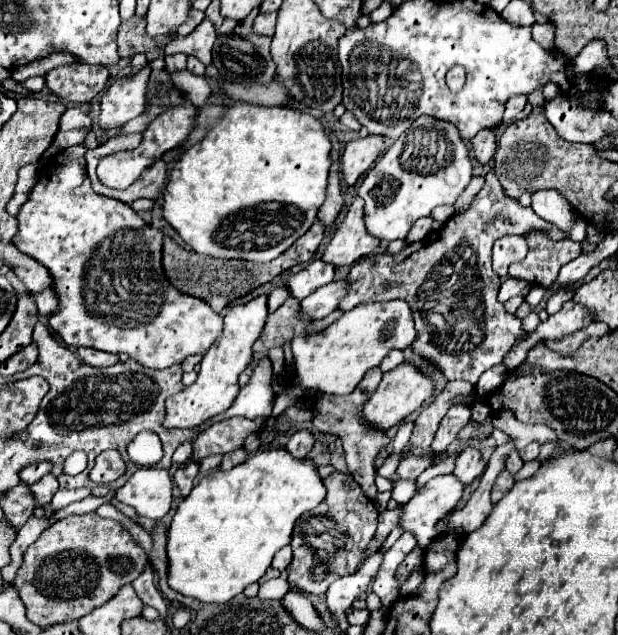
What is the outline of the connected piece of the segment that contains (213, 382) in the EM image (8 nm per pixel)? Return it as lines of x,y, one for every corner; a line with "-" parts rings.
266,296
254,298
252,302
248,302
244,306
230,308
230,312
224,316
224,332
202,358
196,382
166,400
166,416
162,420
164,428
168,428
168,430
196,428
202,422
206,422
208,418
230,408
230,404
236,400
238,390
240,390
238,376
252,362
252,344
256,342
258,334
262,332
266,316
268,316

